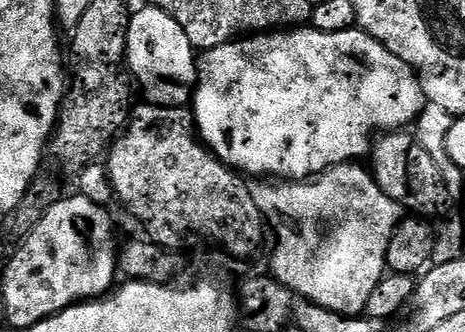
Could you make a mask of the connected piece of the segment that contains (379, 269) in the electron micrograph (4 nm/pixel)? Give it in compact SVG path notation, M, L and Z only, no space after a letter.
M343 164L341 166L332 166L325 170L323 174L319 174L309 180L254 180L250 182L250 191L256 200L256 204L260 208L262 217L266 219L269 229L272 231L272 238L278 243L274 246L274 255L270 258L269 273L280 284L284 284L289 290L294 291L295 295L301 296L308 302L315 302L317 306L323 306L330 309L334 306L332 312L340 312L343 310L356 310L361 315L363 312L359 310L361 306L364 310L368 304L368 296L372 296L372 288L376 288L376 284L380 284L380 280L387 273L388 267L386 261L382 258L382 250L388 252L388 244L394 235L394 227L402 221L404 211L400 204L396 204L374 183L373 173L369 169L366 170L362 164Z

